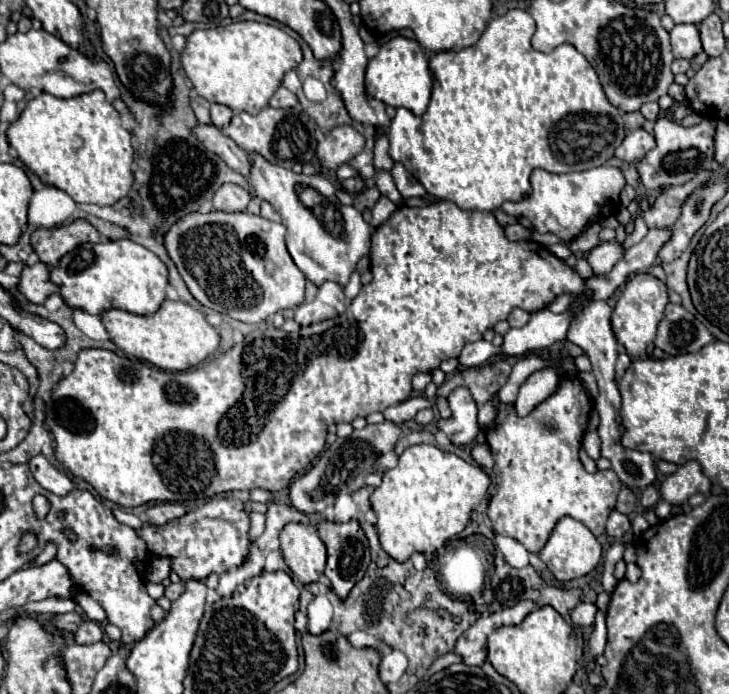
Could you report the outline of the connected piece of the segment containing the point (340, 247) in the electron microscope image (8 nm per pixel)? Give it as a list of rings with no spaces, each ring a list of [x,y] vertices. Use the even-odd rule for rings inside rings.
[[[254,156],[254,164],[252,164],[248,182],[256,188],[256,196],[270,202],[282,216],[282,224],[286,226],[288,252],[290,252],[292,260],[296,262],[296,266],[304,272],[304,276],[316,286],[322,286],[326,280],[334,280],[340,286],[346,286],[350,274],[356,270],[356,262],[362,256],[368,256],[368,252],[370,252],[370,236],[372,236],[370,224],[364,222],[362,214],[354,206],[340,204],[338,210],[342,214],[342,224],[334,226],[334,230],[328,232],[326,226],[312,214],[312,210],[306,208],[298,198],[300,186],[310,186],[316,192],[320,192],[324,198],[328,198],[330,202],[338,204],[334,184],[322,174],[314,174],[314,176],[294,174],[292,170],[270,164],[262,156]]]

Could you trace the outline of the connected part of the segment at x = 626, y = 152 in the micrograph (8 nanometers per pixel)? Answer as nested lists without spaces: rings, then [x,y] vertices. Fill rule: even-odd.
[[[638,128],[638,130],[630,132],[624,138],[624,142],[616,148],[616,158],[638,164],[638,160],[642,160],[642,156],[646,156],[646,152],[650,152],[654,148],[654,144],[656,144],[654,136],[648,134],[644,128]]]

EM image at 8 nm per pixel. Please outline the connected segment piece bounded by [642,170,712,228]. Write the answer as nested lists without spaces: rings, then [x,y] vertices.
[[[700,170],[694,179],[682,184],[682,186],[670,186],[666,188],[656,202],[650,206],[650,210],[642,212],[642,218],[648,228],[672,228],[674,222],[680,216],[684,200],[692,194],[694,188],[699,187],[705,181],[709,181],[712,170]]]

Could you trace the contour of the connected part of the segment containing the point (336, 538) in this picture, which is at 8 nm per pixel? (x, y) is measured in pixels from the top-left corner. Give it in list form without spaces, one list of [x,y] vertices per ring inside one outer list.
[[[350,520],[346,524],[332,524],[332,522],[320,522],[318,524],[318,534],[320,540],[324,542],[328,550],[328,562],[324,568],[324,576],[330,580],[330,588],[338,594],[340,600],[346,600],[348,592],[358,584],[370,564],[370,550],[368,550],[368,540],[356,520]]]

